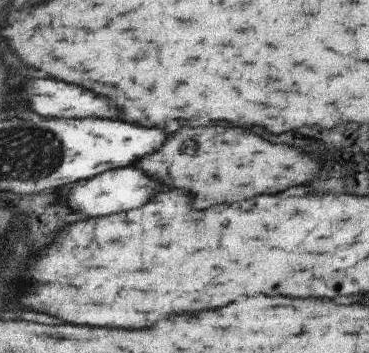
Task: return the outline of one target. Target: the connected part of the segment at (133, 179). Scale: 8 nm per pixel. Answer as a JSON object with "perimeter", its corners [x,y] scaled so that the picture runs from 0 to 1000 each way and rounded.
{"perimeter":[[[328,473],[282,484],[217,524],[201,524],[179,558],[179,575],[206,598],[255,615],[260,598],[271,609],[293,609],[293,603],[331,603],[341,592],[369,592],[390,581],[396,569],[407,569],[412,552],[423,552],[423,541],[434,541],[434,524],[417,507],[407,507],[390,484],[363,479],[363,473]]]}

